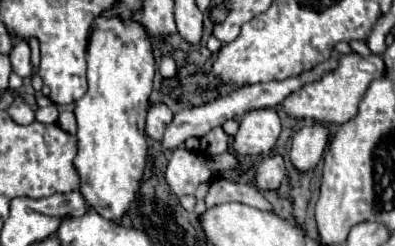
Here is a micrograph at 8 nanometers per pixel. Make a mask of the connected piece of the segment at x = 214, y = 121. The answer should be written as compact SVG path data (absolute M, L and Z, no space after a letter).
M331 55L327 61L315 65L315 67L309 69L309 71L303 71L303 73L299 73L299 75L295 75L295 77L287 77L287 79L283 79L283 81L243 85L243 87L231 91L229 95L219 97L217 101L213 101L213 103L209 103L209 105L203 105L203 107L197 107L197 109L183 109L183 111L179 111L179 113L175 115L173 123L167 127L165 137L163 137L161 143L163 143L163 147L167 147L167 149L175 149L175 147L183 145L185 139L189 139L189 137L203 137L203 135L209 133L213 127L221 125L225 119L237 119L237 117L241 117L243 113L247 113L247 111L251 111L251 109L263 109L263 107L271 107L271 109L273 109L273 107L281 105L281 103L285 101L285 97L289 97L291 93L299 91L299 89L305 87L307 83L319 81L323 75L335 71L337 67L339 67L339 57L337 57L337 55Z

